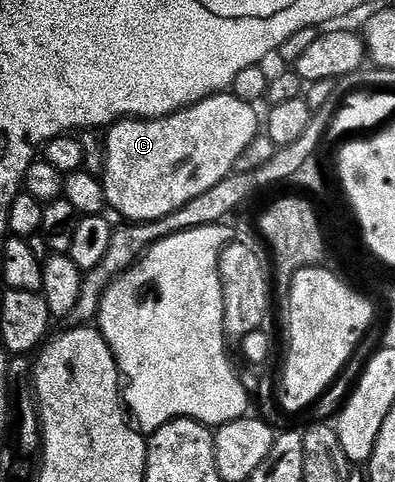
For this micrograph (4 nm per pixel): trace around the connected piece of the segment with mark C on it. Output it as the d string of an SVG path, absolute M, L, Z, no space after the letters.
M219 93L164 119L124 119L113 124L105 132L106 168L100 178L109 210L123 215L123 220L147 223L168 217L168 213L176 213L188 201L196 201L200 193L208 193L212 185L232 174L240 161L240 153L260 133L260 115L258 119L254 110L255 104L237 99L233 93Z

